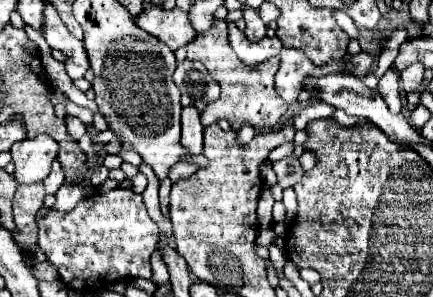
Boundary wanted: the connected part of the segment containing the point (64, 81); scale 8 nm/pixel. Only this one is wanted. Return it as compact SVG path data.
M25 25L24 30L28 38L39 48L39 53L42 53L42 63L44 63L44 69L46 69L46 77L48 81L58 87L72 103L80 105L80 107L88 107L92 113L98 111L98 105L94 101L88 101L88 97L72 83L72 79L68 77L66 69L64 69L64 63L56 61L51 55L51 49L47 44L44 36L37 32L29 25Z

